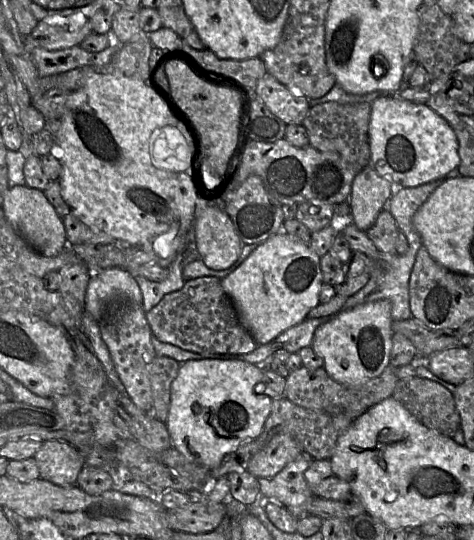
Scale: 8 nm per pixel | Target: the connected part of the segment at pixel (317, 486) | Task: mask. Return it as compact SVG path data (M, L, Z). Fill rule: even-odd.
M313 460L304 477L315 497L341 502L354 498L350 485L335 475L329 460Z

